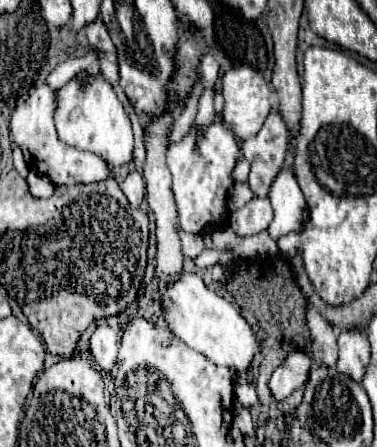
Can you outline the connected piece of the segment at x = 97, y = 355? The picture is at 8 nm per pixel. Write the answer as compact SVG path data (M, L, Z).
M99 325L91 335L91 355L95 363L109 373L117 363L117 335L111 327Z

